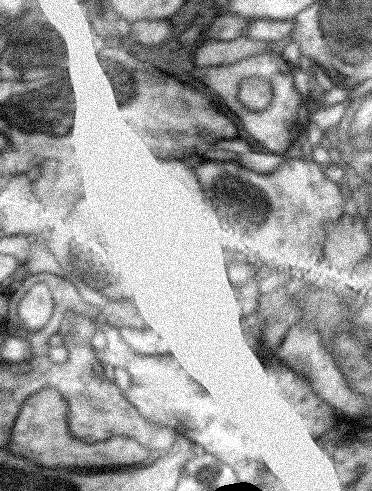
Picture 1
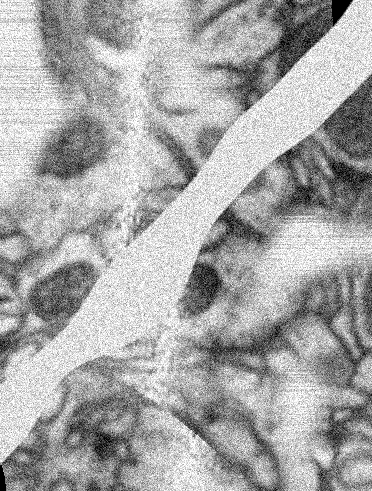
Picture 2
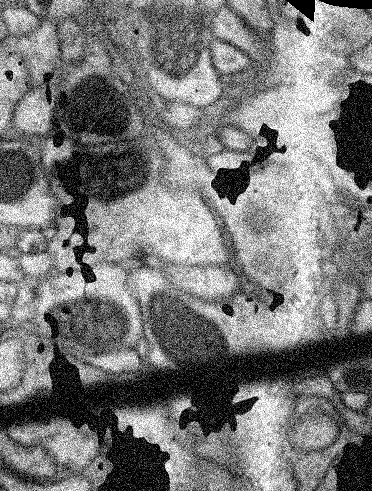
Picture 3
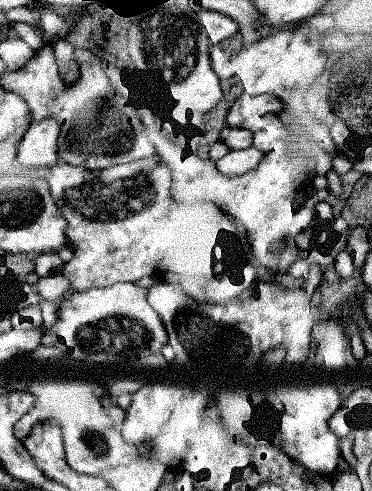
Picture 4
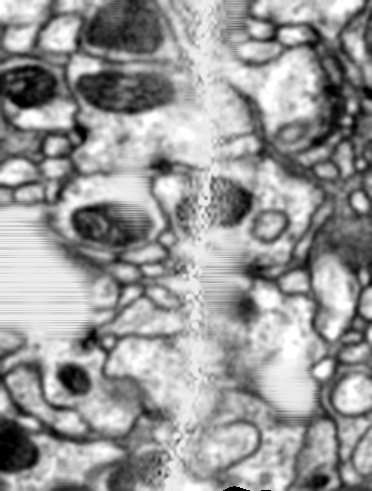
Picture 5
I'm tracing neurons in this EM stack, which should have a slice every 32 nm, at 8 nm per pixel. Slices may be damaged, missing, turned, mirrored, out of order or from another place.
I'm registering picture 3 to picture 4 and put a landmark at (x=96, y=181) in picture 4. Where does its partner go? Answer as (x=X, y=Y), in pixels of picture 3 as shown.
(x=86, y=156)

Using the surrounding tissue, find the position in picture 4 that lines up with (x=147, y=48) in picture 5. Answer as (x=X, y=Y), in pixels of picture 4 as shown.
(x=124, y=149)

